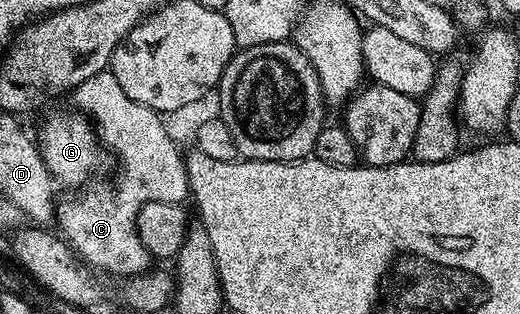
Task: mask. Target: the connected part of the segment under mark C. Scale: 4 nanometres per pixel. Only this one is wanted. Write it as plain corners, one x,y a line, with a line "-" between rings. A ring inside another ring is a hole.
111,70
89,77
86,81
82,81
82,85
73,87
70,98
76,102
75,110
83,113
94,124
94,130
101,144
116,154
116,159
120,162
120,172
116,175
116,188
113,191
108,187
100,187
97,191
81,190
79,193
68,193
72,195
66,196
64,200
61,198
56,204
55,226
64,242
89,268
97,267
100,271
109,271
112,275
120,275
119,277
143,275
153,266
154,260
146,245
142,245
140,235
136,231
136,215
140,212
143,203
166,201
183,204
189,198
188,174
184,168
185,156
182,151
180,155
171,133
164,128
164,123
160,120
163,119
161,112
146,105
138,105
138,101
126,97
122,85
118,85

